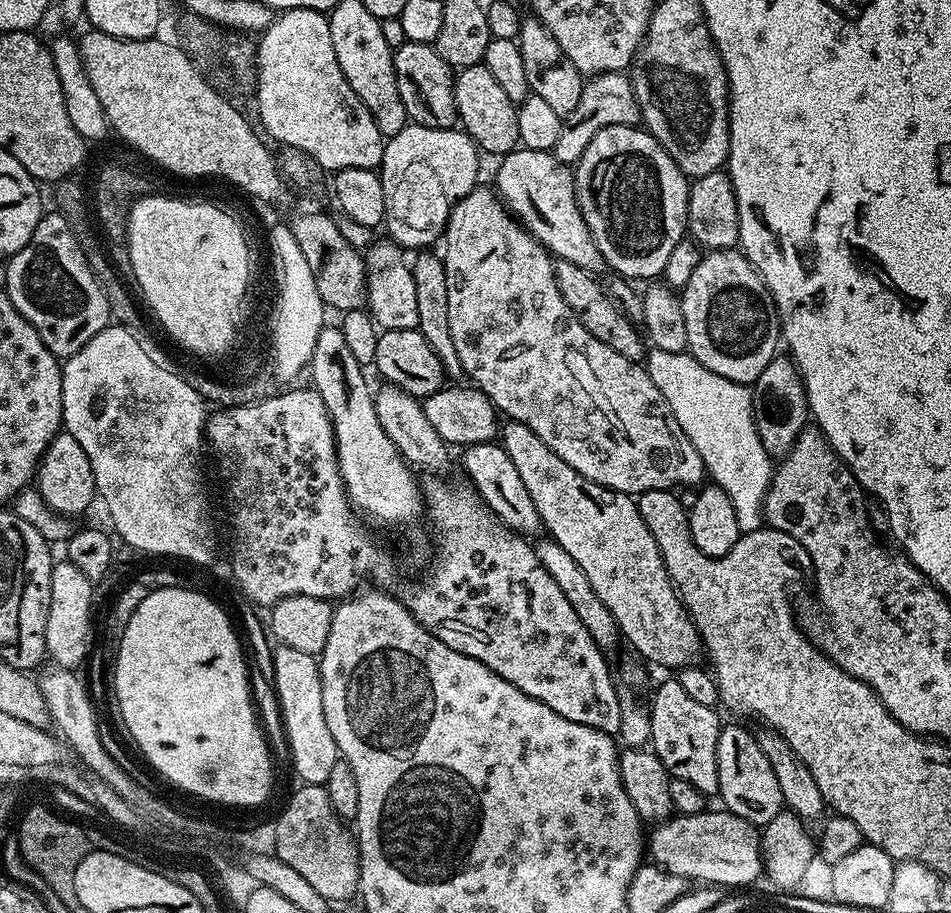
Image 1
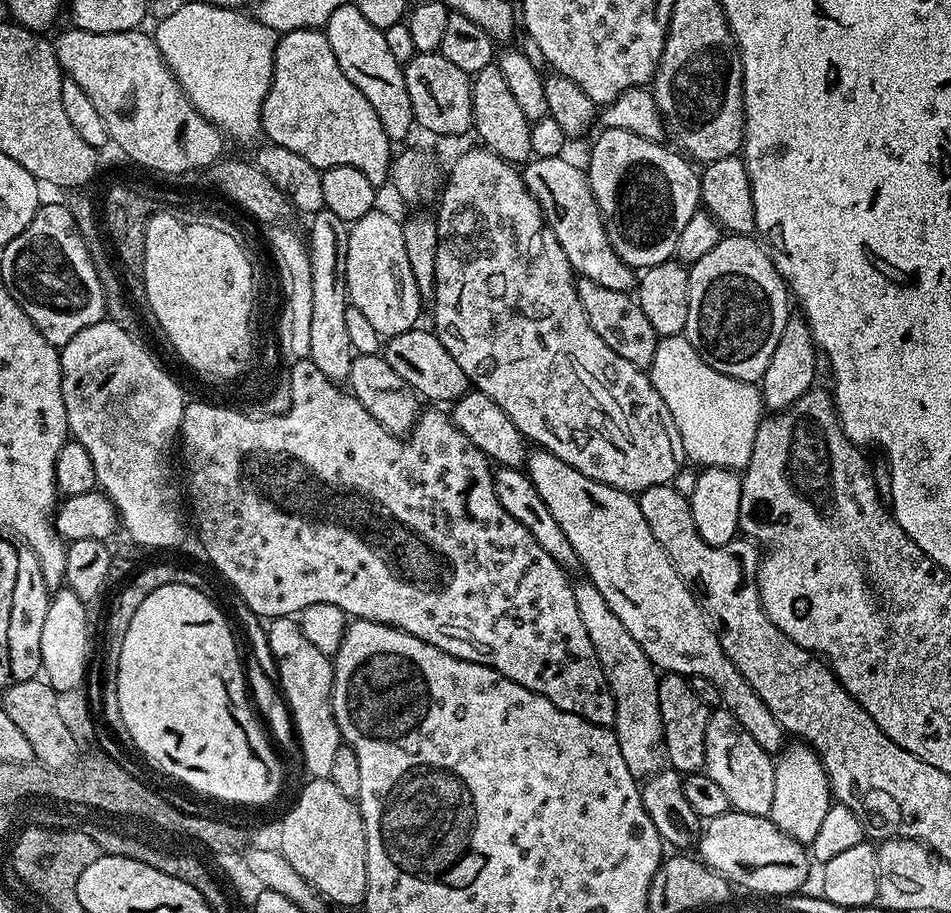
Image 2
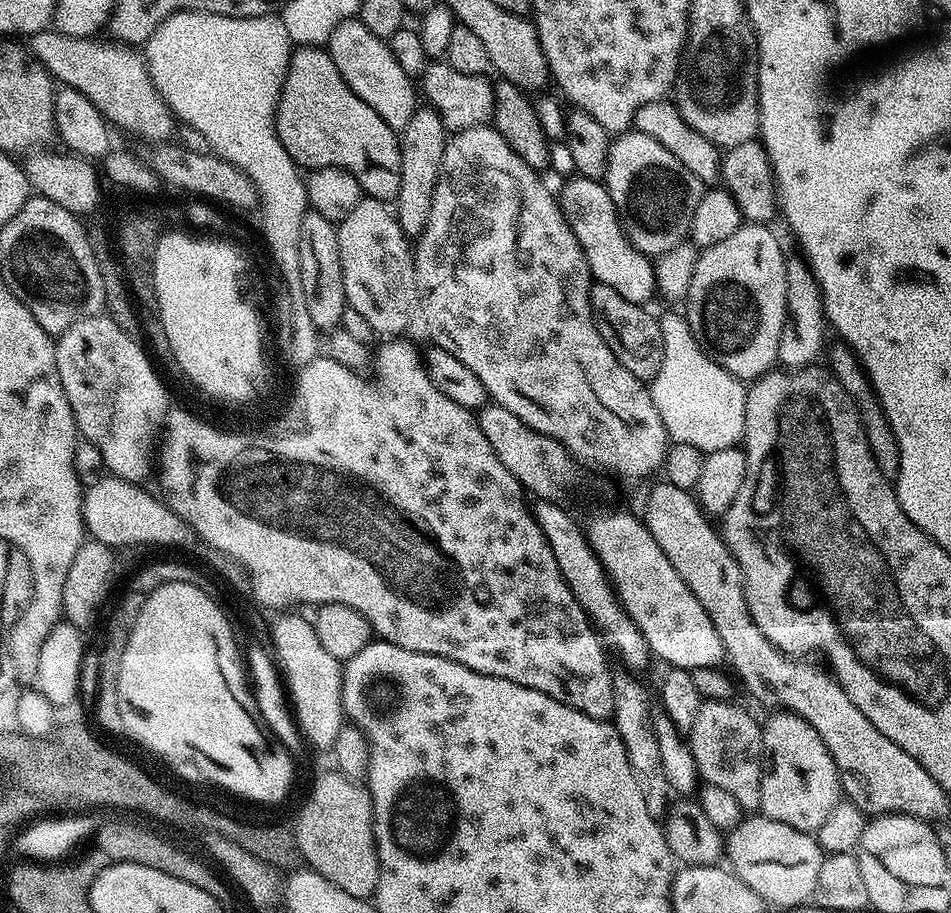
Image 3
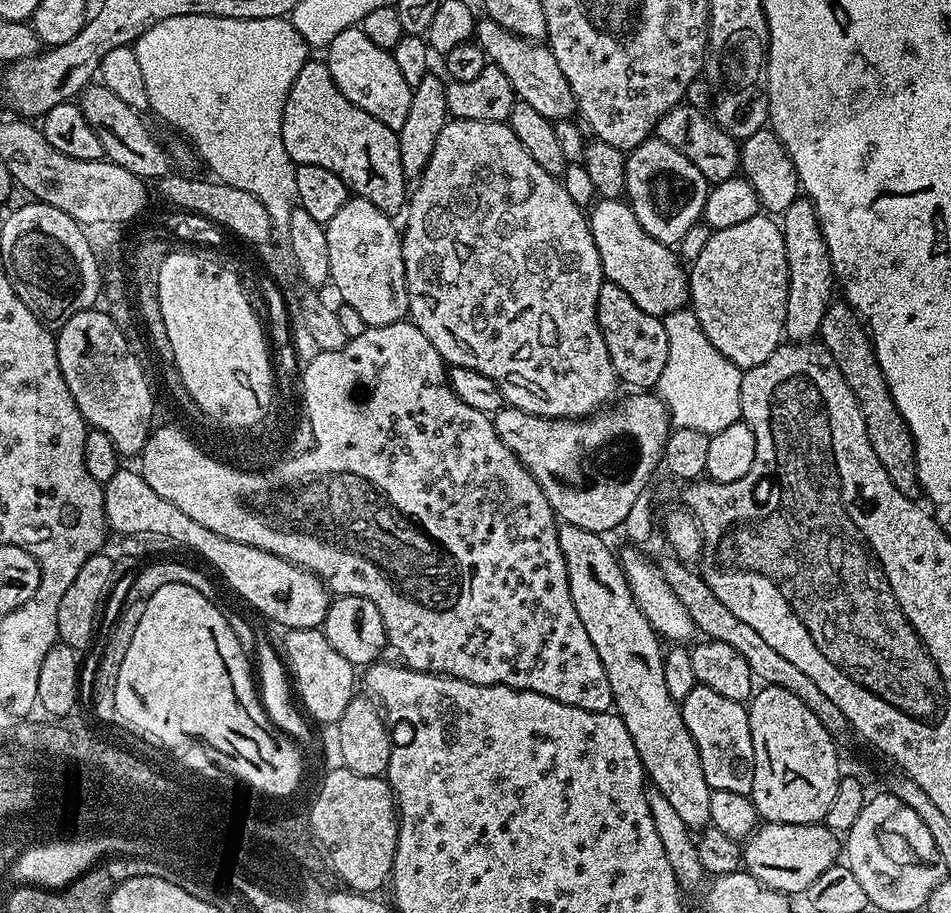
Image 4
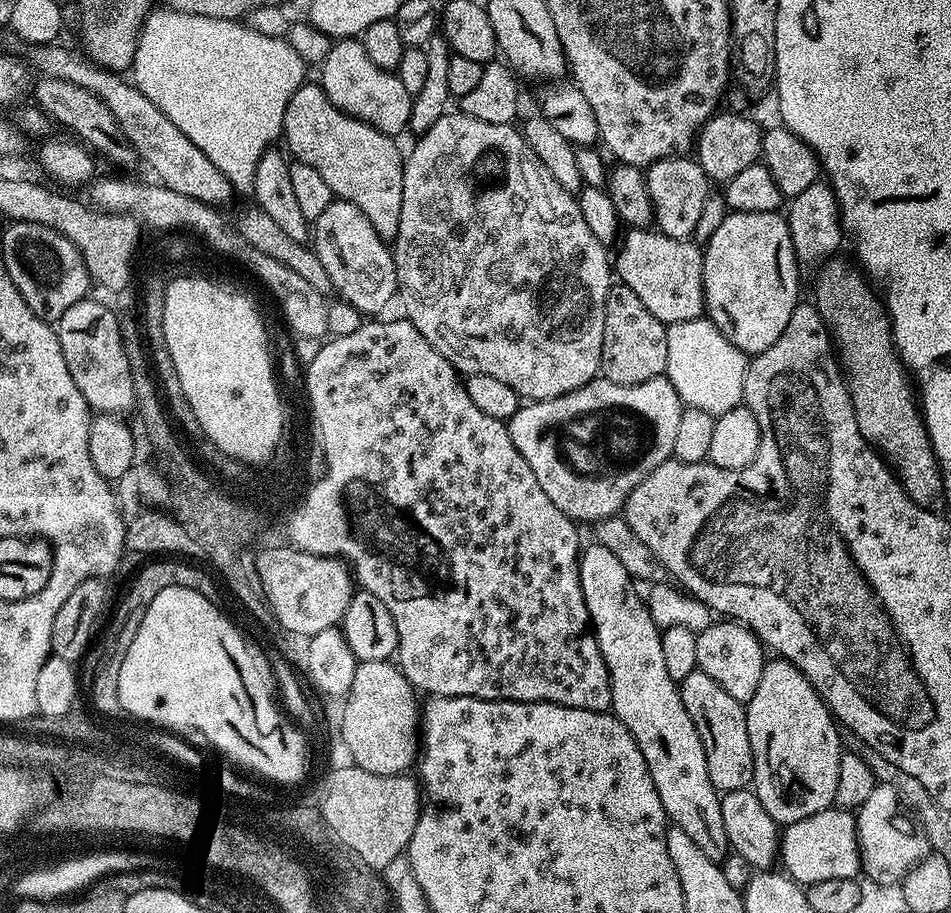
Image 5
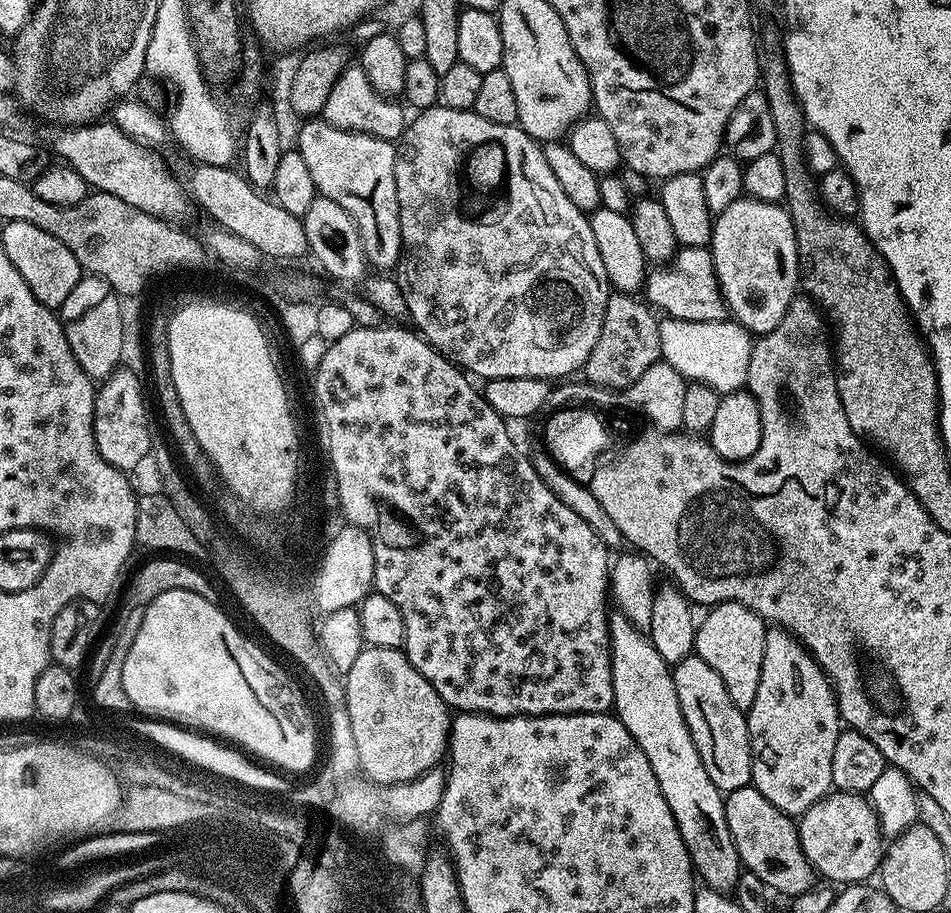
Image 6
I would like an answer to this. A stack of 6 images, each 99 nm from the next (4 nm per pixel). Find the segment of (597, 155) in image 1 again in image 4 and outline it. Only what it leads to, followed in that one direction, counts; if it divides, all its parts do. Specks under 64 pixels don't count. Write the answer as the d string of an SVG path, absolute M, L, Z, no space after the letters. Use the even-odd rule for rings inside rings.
M655 138L644 140L627 153L625 164L624 196L632 207L634 218L638 218L642 230L646 230L650 238L669 246L679 245L682 234L686 234L690 226L701 223L710 187L708 180L702 178L698 166L694 166L690 158Z

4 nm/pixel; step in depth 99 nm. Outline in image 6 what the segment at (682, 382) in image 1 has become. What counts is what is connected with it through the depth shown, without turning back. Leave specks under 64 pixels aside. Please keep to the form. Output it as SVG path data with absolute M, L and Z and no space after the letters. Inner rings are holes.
M671 318L660 320L660 354L663 363L674 366L685 381L705 384L721 394L739 392L747 385L753 343L753 333L731 318L714 322L686 322Z

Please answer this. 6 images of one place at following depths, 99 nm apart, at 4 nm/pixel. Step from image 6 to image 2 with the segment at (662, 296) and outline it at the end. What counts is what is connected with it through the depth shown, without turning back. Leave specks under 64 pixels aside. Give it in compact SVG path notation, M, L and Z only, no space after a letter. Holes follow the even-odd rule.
M559 155L541 156L527 161L522 168L524 185L540 203L544 222L554 238L558 238L558 246L566 250L566 258L570 258L570 266L577 277L598 282L598 286L607 286L610 290L631 293L634 288L634 270L624 264L610 246L598 202L588 185L587 171L581 165L579 168L564 159L563 155Z

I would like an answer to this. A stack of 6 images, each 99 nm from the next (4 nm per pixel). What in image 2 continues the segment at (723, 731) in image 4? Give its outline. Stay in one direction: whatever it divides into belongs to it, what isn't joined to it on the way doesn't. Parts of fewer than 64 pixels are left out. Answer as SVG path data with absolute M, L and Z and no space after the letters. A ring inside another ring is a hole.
M723 710L711 713L706 722L706 758L703 771L707 772L714 783L730 798L732 808L742 814L768 816L770 806L774 806L774 770L773 757L750 734L746 734L742 722L734 714Z

